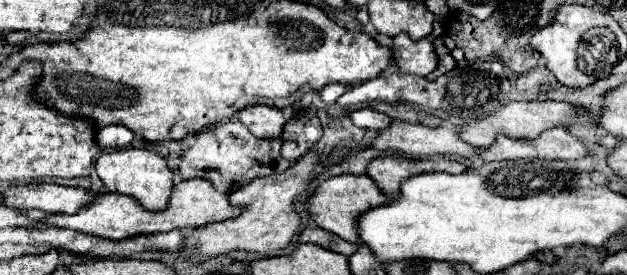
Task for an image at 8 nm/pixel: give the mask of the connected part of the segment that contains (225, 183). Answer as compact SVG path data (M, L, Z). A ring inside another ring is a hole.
M228 120L228 122L218 122L216 126L200 132L196 136L196 144L190 146L180 160L180 176L182 178L208 178L220 192L234 192L254 178L268 176L274 172L284 172L290 162L282 158L280 154L282 140L266 140L266 138L256 138L252 132L238 120Z

